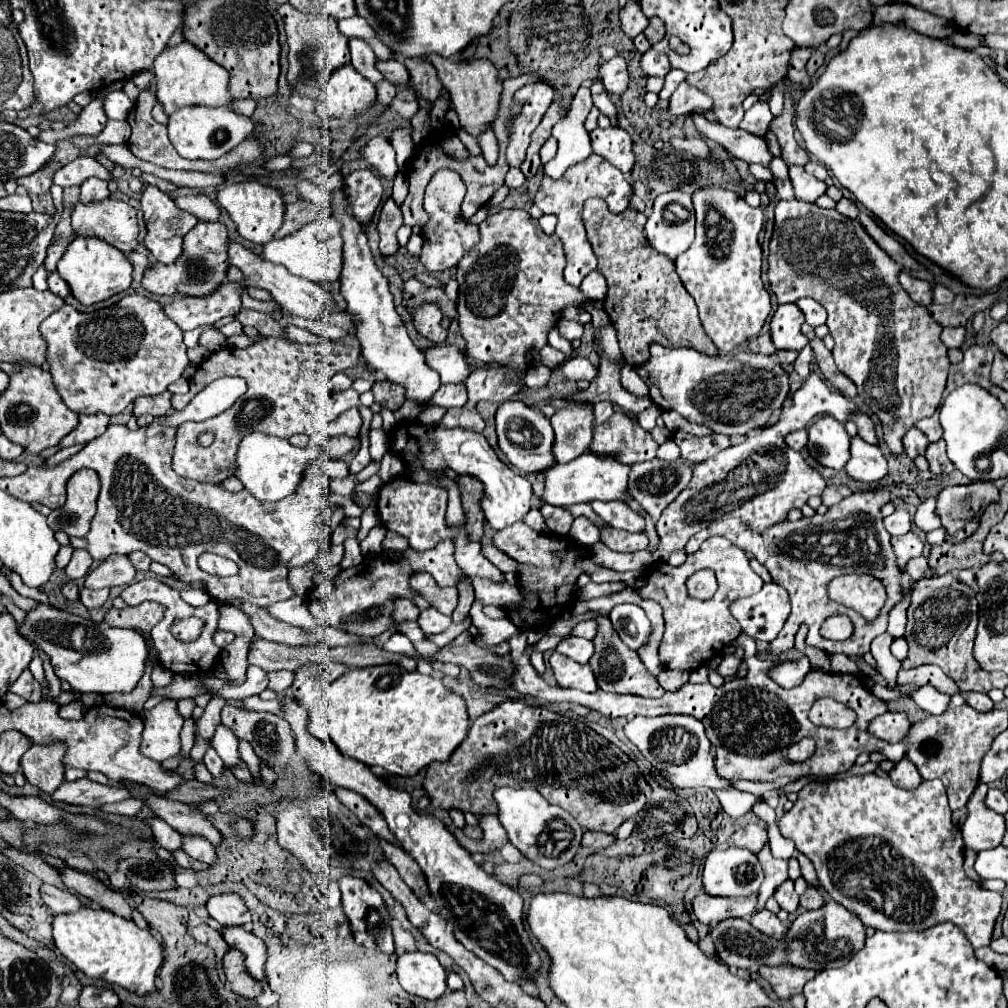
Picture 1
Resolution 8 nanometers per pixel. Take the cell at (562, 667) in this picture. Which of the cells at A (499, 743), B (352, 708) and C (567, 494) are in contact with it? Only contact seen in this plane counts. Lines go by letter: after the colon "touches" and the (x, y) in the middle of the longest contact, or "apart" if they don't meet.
A: apart
B: apart
C: apart

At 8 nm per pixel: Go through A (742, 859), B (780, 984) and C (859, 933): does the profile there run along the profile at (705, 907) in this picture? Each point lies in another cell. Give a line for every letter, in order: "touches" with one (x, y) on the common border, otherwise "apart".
A: touches (730, 896)
B: apart
C: touches (729, 918)

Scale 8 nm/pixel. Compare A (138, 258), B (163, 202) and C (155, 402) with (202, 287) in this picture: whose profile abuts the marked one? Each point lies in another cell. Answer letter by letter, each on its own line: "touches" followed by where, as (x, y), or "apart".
A: touches (146, 269)
B: touches (182, 248)
C: apart

